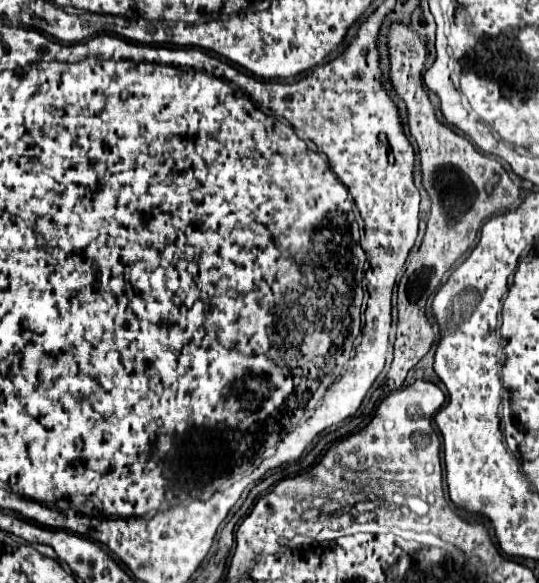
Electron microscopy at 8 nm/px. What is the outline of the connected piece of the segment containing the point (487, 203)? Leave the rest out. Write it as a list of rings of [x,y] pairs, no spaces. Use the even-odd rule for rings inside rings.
[[[395,21],[387,35],[389,47],[389,83],[407,105],[407,125],[411,137],[417,141],[421,157],[423,187],[431,197],[431,213],[427,231],[419,251],[409,259],[407,269],[397,287],[397,339],[395,359],[387,373],[387,389],[395,391],[403,385],[407,371],[415,367],[437,339],[433,319],[427,313],[427,299],[441,285],[443,275],[461,259],[473,243],[485,219],[507,213],[521,201],[521,187],[509,177],[503,165],[477,151],[463,135],[457,135],[435,117],[435,107],[429,93],[423,91],[423,67],[427,61],[427,43],[403,21]]]

